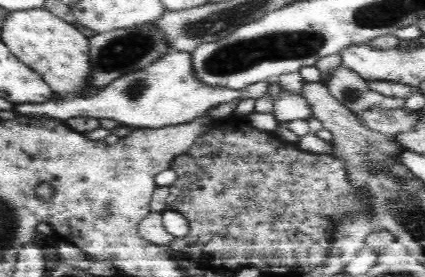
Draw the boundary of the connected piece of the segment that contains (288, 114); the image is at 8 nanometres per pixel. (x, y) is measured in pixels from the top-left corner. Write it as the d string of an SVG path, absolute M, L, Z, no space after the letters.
M270 80L267 94L273 98L272 114L281 127L291 120L307 120L313 117L307 100L300 93L280 89L278 82Z

